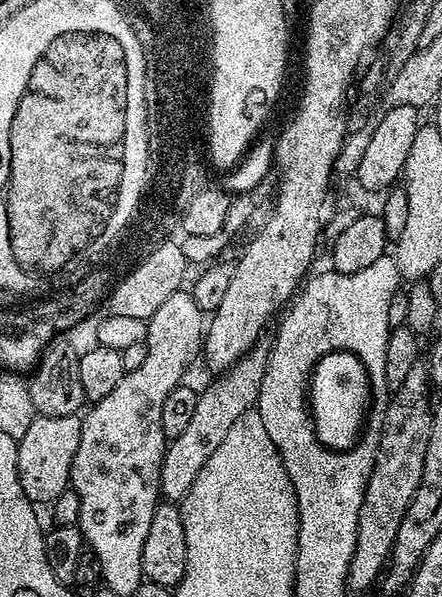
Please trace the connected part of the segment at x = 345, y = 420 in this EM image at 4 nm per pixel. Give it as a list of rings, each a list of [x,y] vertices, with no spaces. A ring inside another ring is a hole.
[[[337,351],[321,357],[310,374],[307,401],[313,432],[317,442],[329,450],[350,450],[360,437],[367,402],[371,400],[369,375],[365,366],[353,353]]]

